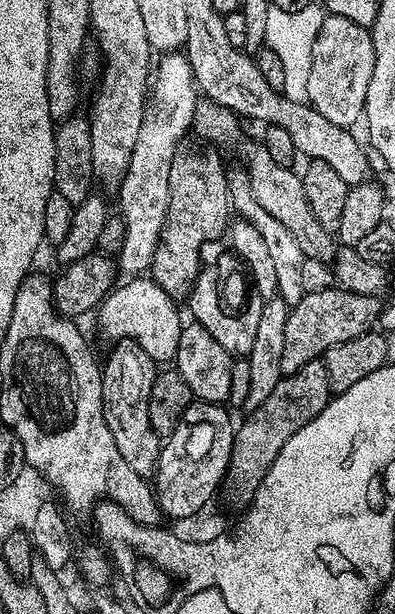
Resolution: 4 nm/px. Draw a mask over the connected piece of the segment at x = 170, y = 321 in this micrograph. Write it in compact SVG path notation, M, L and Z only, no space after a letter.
M133 276L125 281L125 284L120 283L115 287L98 307L97 315L99 314L102 330L114 341L122 338L133 339L141 344L146 354L156 363L172 361L183 327L176 301L149 276Z

